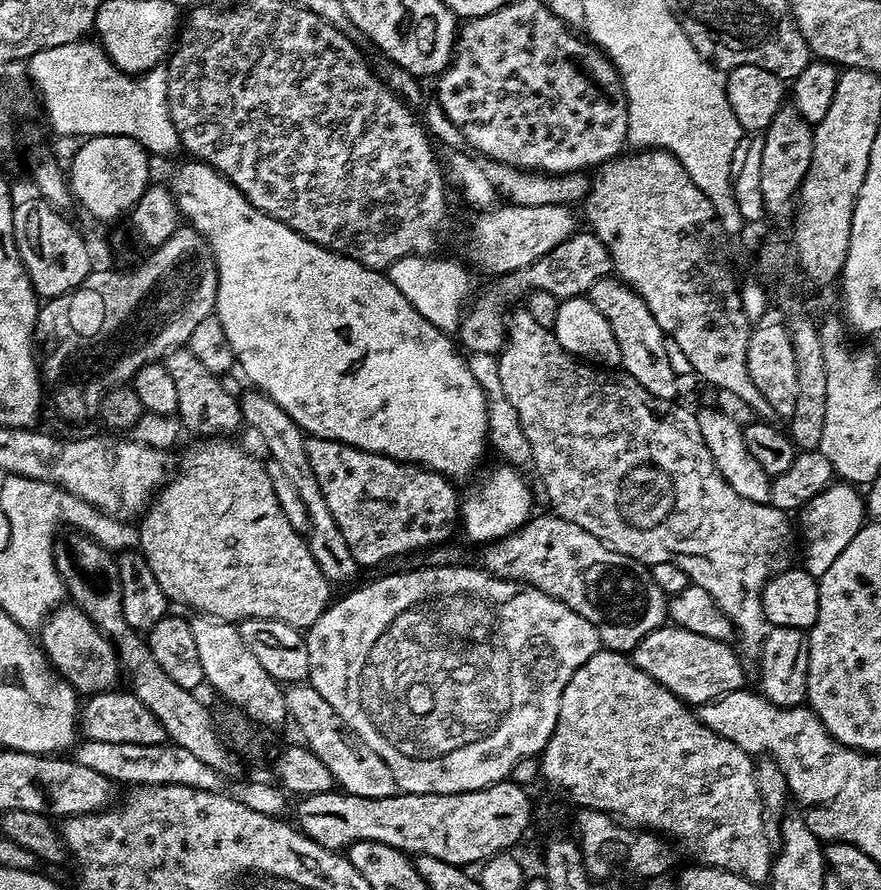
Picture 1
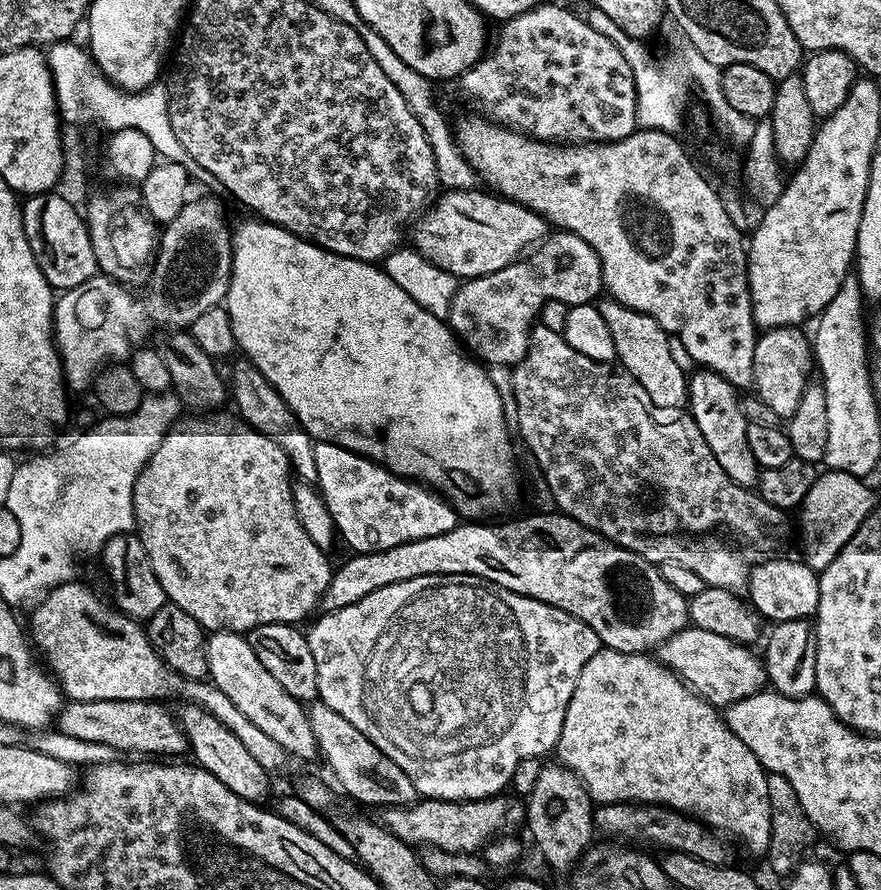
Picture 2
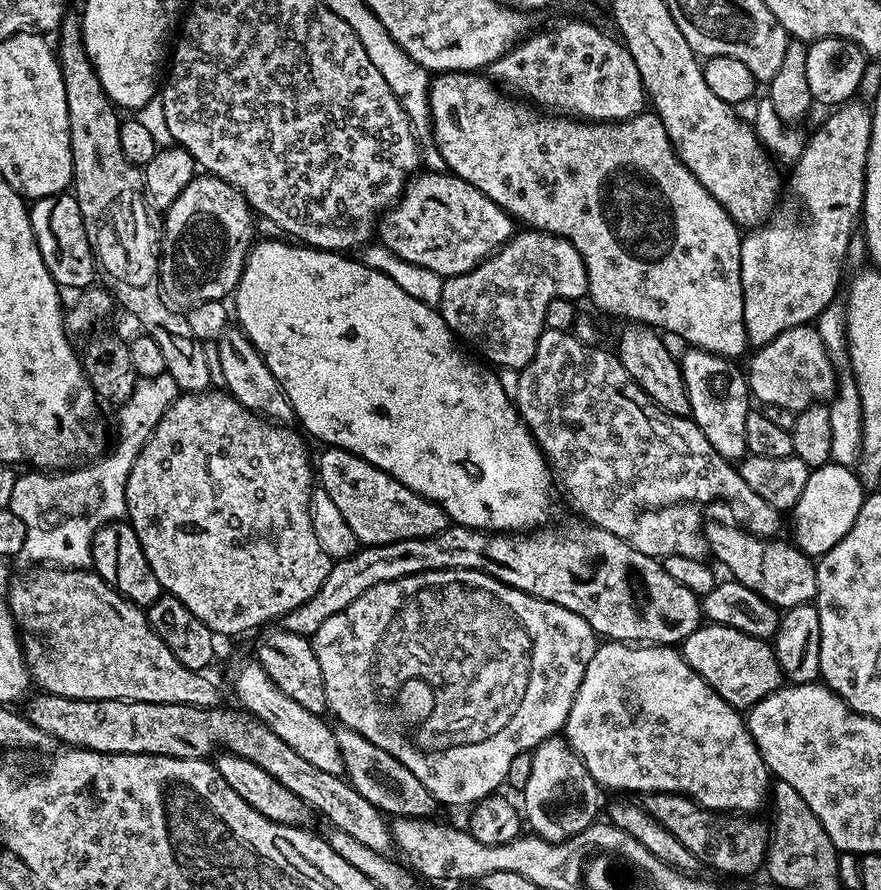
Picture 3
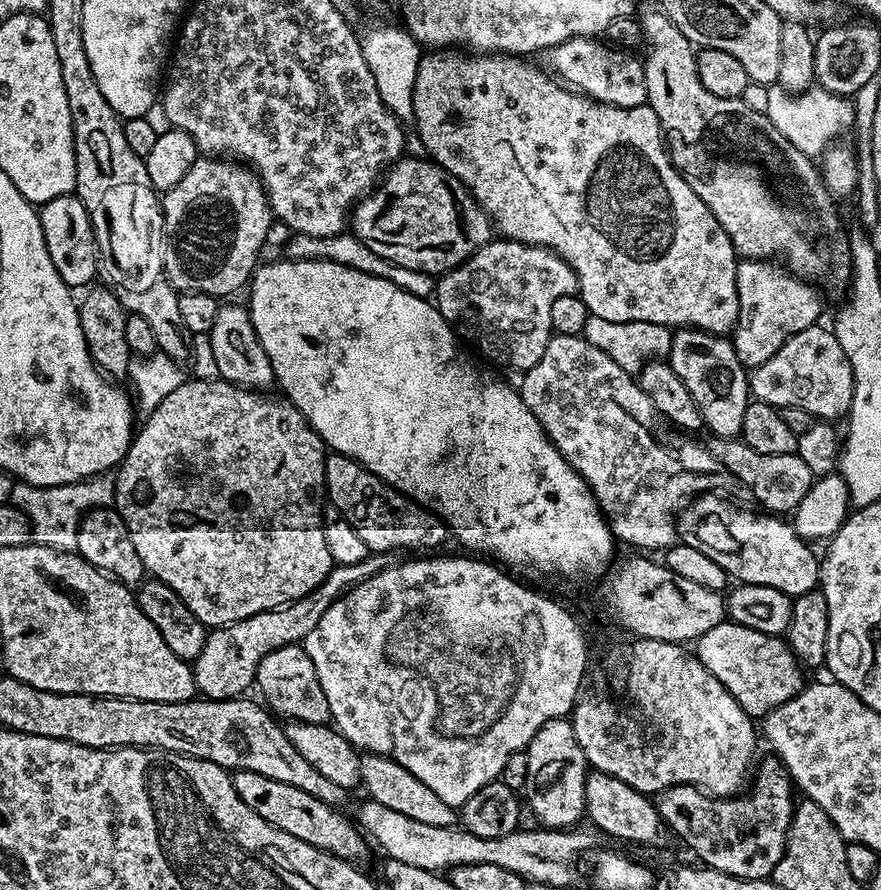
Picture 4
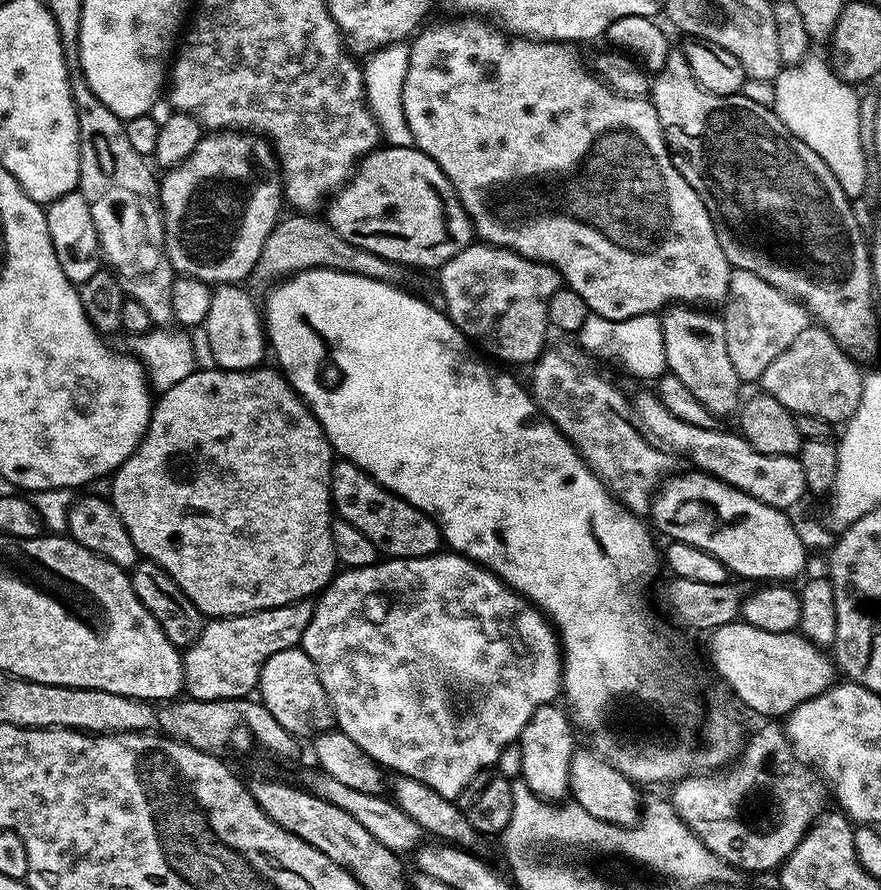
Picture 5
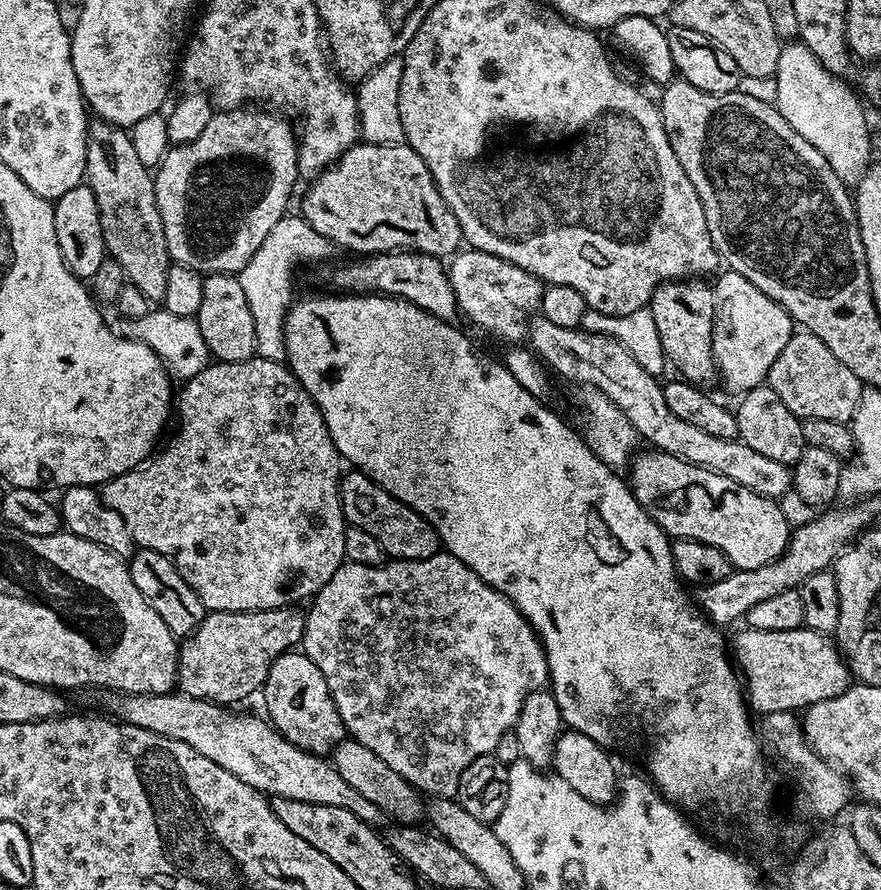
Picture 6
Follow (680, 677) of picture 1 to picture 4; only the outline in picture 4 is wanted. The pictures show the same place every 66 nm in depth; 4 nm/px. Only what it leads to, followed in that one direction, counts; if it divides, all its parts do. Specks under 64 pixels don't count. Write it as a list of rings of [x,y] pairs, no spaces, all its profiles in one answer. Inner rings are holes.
[[[731,622],[714,626],[714,630],[706,630],[706,634],[695,641],[694,654],[702,666],[706,666],[706,670],[710,670],[722,686],[726,686],[738,706],[742,706],[742,710],[753,718],[767,716],[806,687],[805,669],[792,653],[787,639],[750,630],[750,626]]]

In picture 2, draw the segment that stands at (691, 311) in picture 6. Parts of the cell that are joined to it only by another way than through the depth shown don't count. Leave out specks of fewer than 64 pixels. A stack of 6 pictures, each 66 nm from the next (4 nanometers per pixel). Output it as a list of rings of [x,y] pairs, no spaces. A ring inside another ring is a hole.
[[[696,370],[688,376],[687,411],[692,413],[698,430],[702,430],[702,438],[706,438],[706,446],[710,446],[710,454],[718,458],[718,466],[726,470],[726,474],[736,484],[751,489],[757,483],[761,467],[754,454],[750,454],[750,442],[746,442],[748,422],[739,410],[741,397],[738,390],[722,374],[707,370]]]

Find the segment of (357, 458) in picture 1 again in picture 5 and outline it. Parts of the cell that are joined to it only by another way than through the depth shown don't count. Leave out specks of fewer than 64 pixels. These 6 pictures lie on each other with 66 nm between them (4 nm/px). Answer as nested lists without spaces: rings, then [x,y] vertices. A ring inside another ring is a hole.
[[[340,458],[332,466],[332,502],[339,519],[358,526],[370,542],[374,542],[377,553],[388,558],[405,560],[434,556],[441,551],[442,537],[440,527],[422,510],[410,506],[401,496],[386,490],[372,477],[367,476],[357,464]]]

